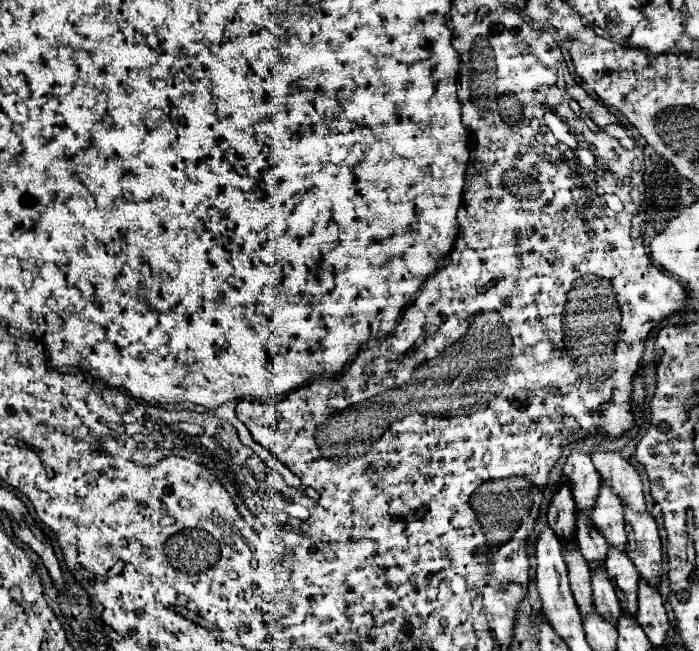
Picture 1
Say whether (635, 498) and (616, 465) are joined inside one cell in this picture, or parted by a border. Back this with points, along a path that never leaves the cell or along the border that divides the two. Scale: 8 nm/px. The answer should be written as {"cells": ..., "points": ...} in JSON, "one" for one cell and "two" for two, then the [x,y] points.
{"cells":"one","points":[[627,482]]}

